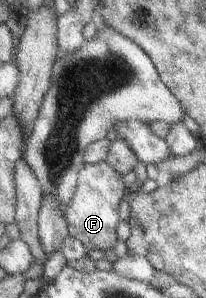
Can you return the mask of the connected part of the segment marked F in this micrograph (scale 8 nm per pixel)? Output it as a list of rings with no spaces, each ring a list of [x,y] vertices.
[[[105,161],[85,164],[77,173],[75,194],[67,204],[64,221],[68,235],[81,242],[86,250],[112,248],[115,244],[115,227],[120,222],[117,216],[117,204],[123,199],[123,176],[117,174]]]

